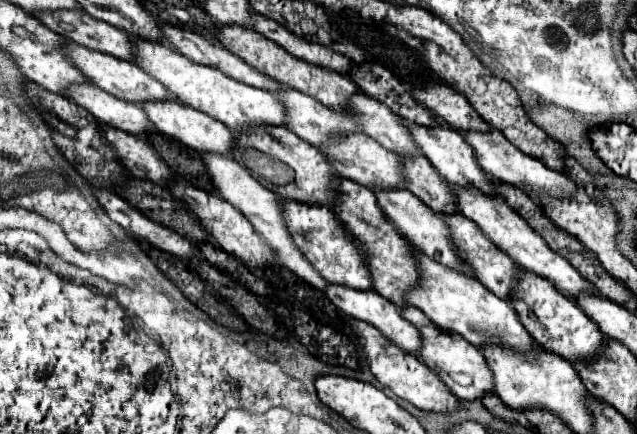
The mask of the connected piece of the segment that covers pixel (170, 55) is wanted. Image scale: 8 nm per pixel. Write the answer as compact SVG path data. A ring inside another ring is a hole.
M130 36L134 42L138 42L138 58L134 58L134 64L142 68L146 74L156 78L160 84L168 88L172 96L176 96L186 106L192 106L200 112L206 112L208 116L224 122L230 130L246 130L250 126L282 126L284 124L284 108L276 100L274 94L258 88L250 88L226 74L222 74L216 68L196 64L176 52L174 48L166 46L160 40L146 40L138 36Z

